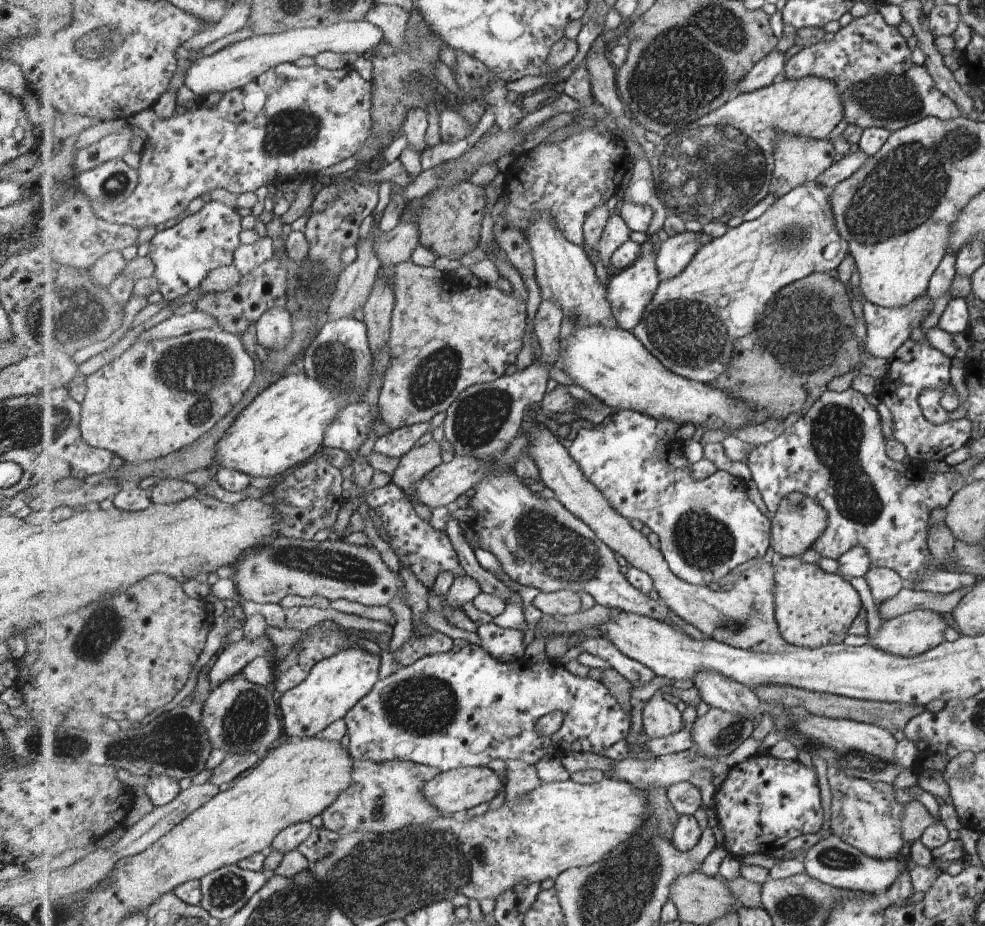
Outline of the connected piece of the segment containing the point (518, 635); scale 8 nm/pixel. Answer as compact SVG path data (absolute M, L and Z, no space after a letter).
M495 622L483 624L478 628L482 647L496 660L511 663L523 659L523 632L501 628Z

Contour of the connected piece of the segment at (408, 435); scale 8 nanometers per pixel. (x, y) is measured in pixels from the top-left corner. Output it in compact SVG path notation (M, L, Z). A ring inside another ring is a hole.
M431 422L395 429L389 435L377 440L373 450L387 457L396 457L401 460L403 456L406 456L413 449L419 438L425 437L427 432L433 430Z

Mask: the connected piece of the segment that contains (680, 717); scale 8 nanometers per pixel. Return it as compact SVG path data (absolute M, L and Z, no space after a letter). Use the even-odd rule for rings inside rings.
M658 691L644 706L644 731L651 739L669 737L682 732L687 726L684 707Z

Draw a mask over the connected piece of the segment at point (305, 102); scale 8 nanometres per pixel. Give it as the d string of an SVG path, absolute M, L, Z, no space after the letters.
M284 63L271 68L244 88L226 93L213 106L203 104L184 114L175 112L170 118L159 118L152 108L142 111L127 120L128 126L138 127L147 134L141 152L138 186L123 203L91 200L94 212L105 221L140 231L147 226L164 224L165 227L169 220L181 216L195 198L211 195L213 190L219 188L239 196L242 193L254 193L261 186L313 178L322 168L339 165L357 154L371 138L372 83L363 80L352 67L326 70L315 64L301 68L297 64Z

